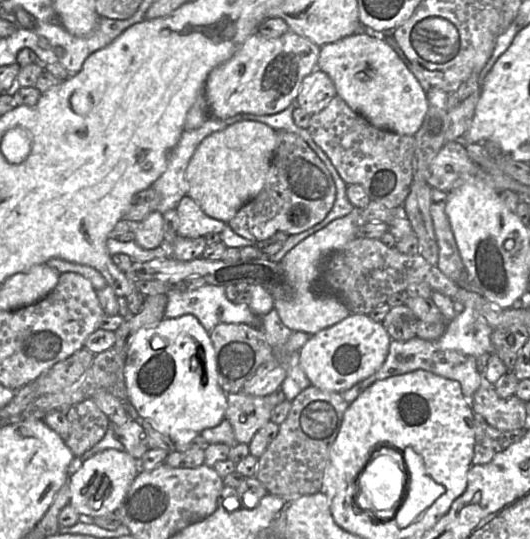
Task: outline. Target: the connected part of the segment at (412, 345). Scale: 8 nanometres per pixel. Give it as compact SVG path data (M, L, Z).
M463 308L447 323L444 334L437 340L424 340L418 336L407 341L391 340L387 358L382 366L371 376L356 383L350 389L340 392L340 394L350 404L366 388L378 380L423 369L447 379L458 381L463 395L471 399L484 382L483 375L477 370L476 361L483 353L493 353L491 343L493 330L485 318L474 309Z

